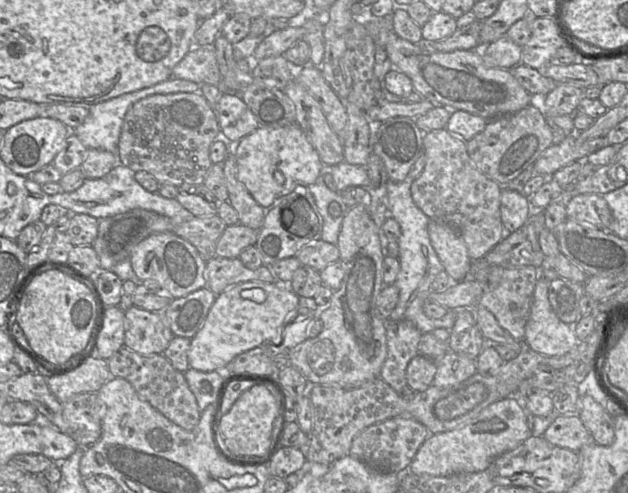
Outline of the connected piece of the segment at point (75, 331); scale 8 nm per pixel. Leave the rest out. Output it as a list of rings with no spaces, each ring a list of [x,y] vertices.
[[[50,270],[27,287],[17,322],[29,348],[53,365],[61,366],[86,346],[95,315],[96,303],[88,287],[61,271]]]

